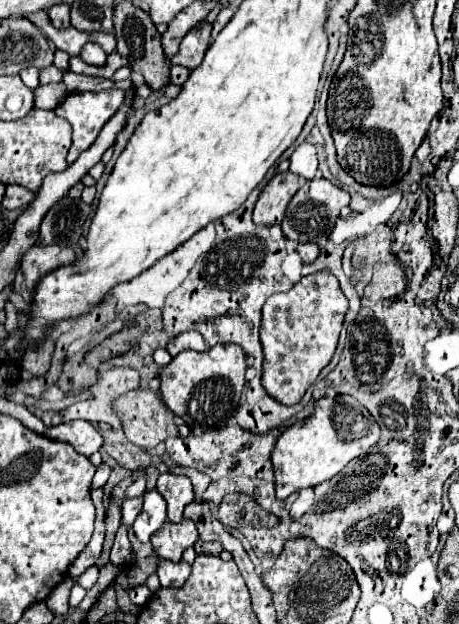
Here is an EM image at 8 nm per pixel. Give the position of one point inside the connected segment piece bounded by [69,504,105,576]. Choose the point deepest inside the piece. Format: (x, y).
(88, 557)

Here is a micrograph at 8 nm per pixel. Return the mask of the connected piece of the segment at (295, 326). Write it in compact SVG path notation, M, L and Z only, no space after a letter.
M321 270L309 276L303 276L291 290L279 292L269 296L263 306L263 320L261 320L261 346L263 346L263 386L265 390L283 404L297 404L303 398L305 390L317 380L319 372L331 362L333 352L337 348L339 332L343 326L343 318L347 312L347 298L339 288L337 278L329 270Z

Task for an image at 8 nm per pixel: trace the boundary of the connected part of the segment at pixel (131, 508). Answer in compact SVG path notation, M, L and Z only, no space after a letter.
M143 496L139 498L125 498L123 504L121 504L121 526L131 526L137 518L137 514L141 512L141 500Z

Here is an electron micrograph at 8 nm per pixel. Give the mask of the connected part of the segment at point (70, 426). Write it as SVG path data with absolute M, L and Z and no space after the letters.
M87 420L61 422L57 426L47 428L45 436L49 436L51 440L59 440L59 442L71 444L83 456L91 456L93 452L97 452L103 446L103 436Z

